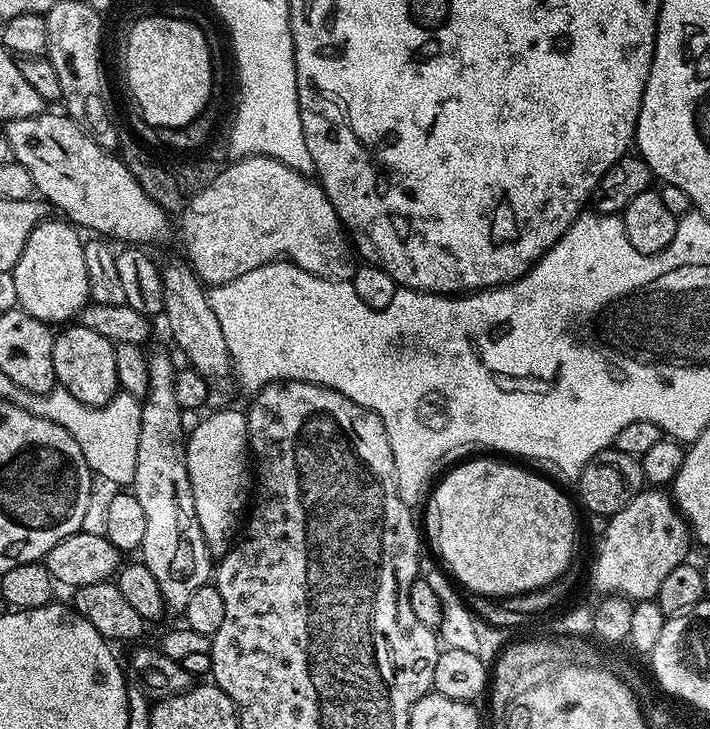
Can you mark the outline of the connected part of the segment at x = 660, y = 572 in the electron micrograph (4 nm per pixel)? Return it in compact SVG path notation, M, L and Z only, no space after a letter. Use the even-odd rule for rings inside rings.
M642 490L625 508L607 517L605 524L600 553L592 564L592 580L605 597L625 596L633 602L653 599L666 574L689 559L688 543L694 537L667 491Z

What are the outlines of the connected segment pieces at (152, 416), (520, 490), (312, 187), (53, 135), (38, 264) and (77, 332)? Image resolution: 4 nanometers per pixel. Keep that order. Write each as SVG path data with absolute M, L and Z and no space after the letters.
M151 353L148 356L147 369L150 375L150 386L143 397L140 409L140 428L138 457L135 463L135 478L132 491L146 515L146 538L142 538L142 546L138 549L143 564L154 574L154 582L158 582L158 590L162 590L162 598L169 609L183 610L186 602L194 595L198 586L209 583L214 572L214 557L206 546L206 538L202 534L202 526L198 526L197 511L194 510L193 492L190 490L189 470L186 466L185 450L186 427L184 428L184 410L178 406L174 395L174 378L177 369L171 358L162 353Z
M468 458L439 477L427 501L428 516L436 531L436 548L448 568L478 596L517 596L544 588L557 580L574 563L576 512L572 504L536 472L519 468L519 463L503 464L503 459Z
M246 156L231 162L233 164L229 168L221 167L214 182L210 182L184 207L179 217L180 224L178 220L178 236L180 232L184 239L183 255L201 282L208 286L234 282L234 278L242 278L242 274L250 274L250 270L258 270L258 266L266 266L281 258L318 278L351 281L358 267L357 253L330 198L326 198L315 179L295 172L282 161L269 156Z
M48 115L7 121L2 131L14 150L16 161L30 170L33 189L60 211L57 213L67 217L77 229L89 228L92 231L89 233L97 237L112 242L124 240L120 242L128 246L160 244L171 232L173 235L174 224L168 221L171 220L169 213L144 193L119 155L99 148L67 115Z
M45 218L34 226L26 246L10 273L12 288L16 291L15 303L25 312L34 314L42 323L49 326L64 326L75 321L79 314L90 303L88 283L86 282L86 258L84 257L84 240L81 233L67 219Z
M79 322L57 331L55 337L54 374L57 385L74 394L78 402L88 404L91 408L103 408L112 400L120 387L118 366L114 362L116 344L98 334L97 331L87 329Z

